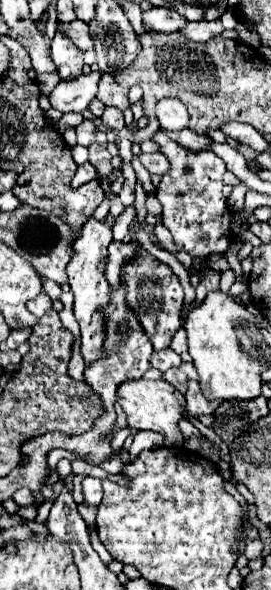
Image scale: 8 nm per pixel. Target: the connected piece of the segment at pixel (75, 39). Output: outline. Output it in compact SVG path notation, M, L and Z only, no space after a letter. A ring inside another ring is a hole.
M75 20L71 24L65 24L65 22L57 22L57 30L61 30L67 38L71 38L71 42L81 48L81 50L91 50L93 48L93 40L89 36L89 28L85 22L81 20Z

